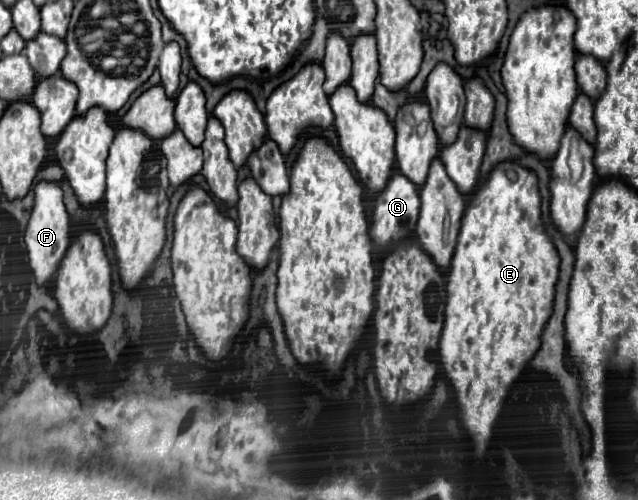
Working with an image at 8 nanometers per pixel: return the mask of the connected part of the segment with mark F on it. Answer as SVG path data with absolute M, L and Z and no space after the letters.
M40 180L34 186L34 206L30 212L30 220L24 232L24 242L26 242L26 250L28 250L28 258L30 258L30 268L38 280L38 284L46 284L52 280L52 276L56 274L56 268L68 248L70 242L70 216L66 212L66 206L62 202L62 190L56 182L46 182Z

